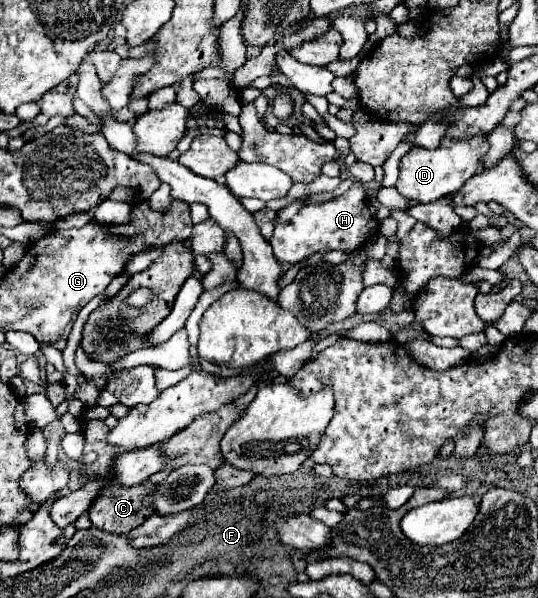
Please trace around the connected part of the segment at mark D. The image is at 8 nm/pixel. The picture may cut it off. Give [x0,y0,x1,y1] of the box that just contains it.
[396,134,490,204]

